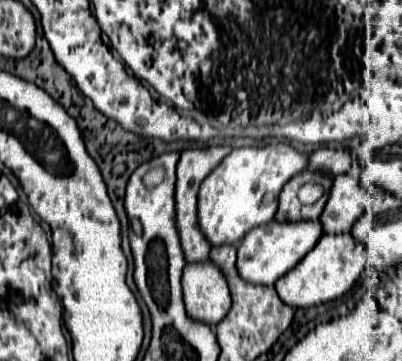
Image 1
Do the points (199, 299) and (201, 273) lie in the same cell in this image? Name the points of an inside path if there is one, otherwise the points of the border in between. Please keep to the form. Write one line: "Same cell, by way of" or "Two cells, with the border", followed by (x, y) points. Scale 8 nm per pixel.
Same cell, by way of (193, 297)

